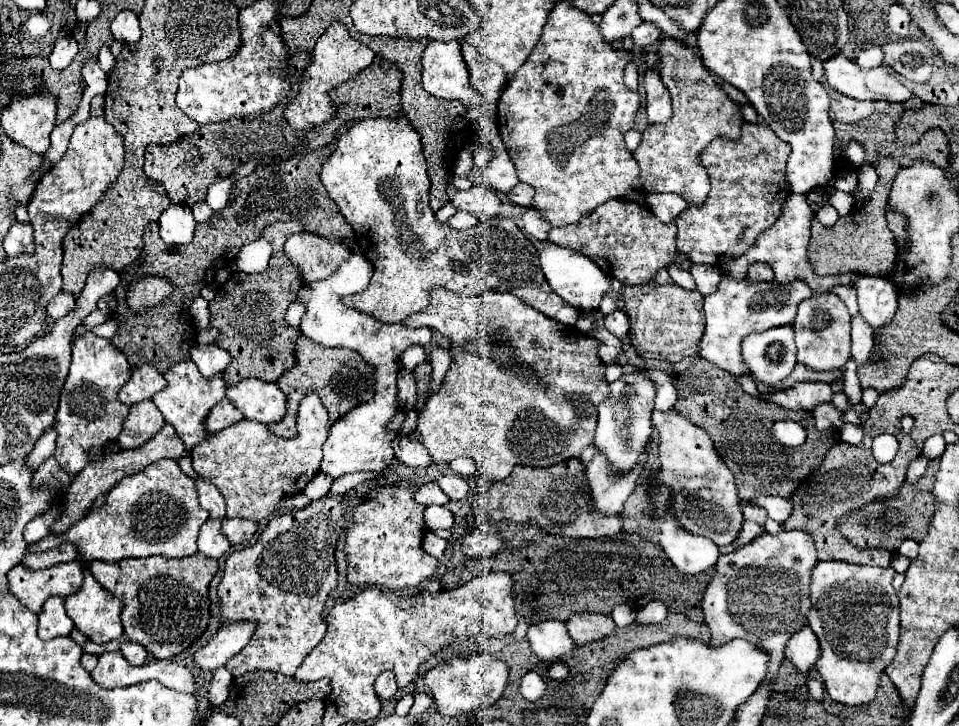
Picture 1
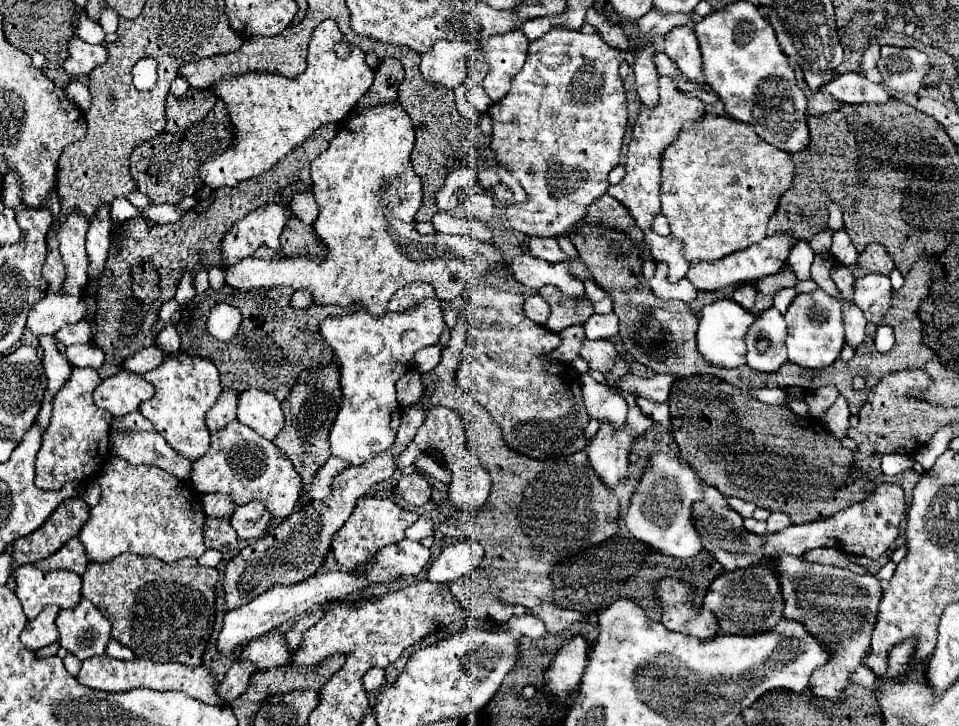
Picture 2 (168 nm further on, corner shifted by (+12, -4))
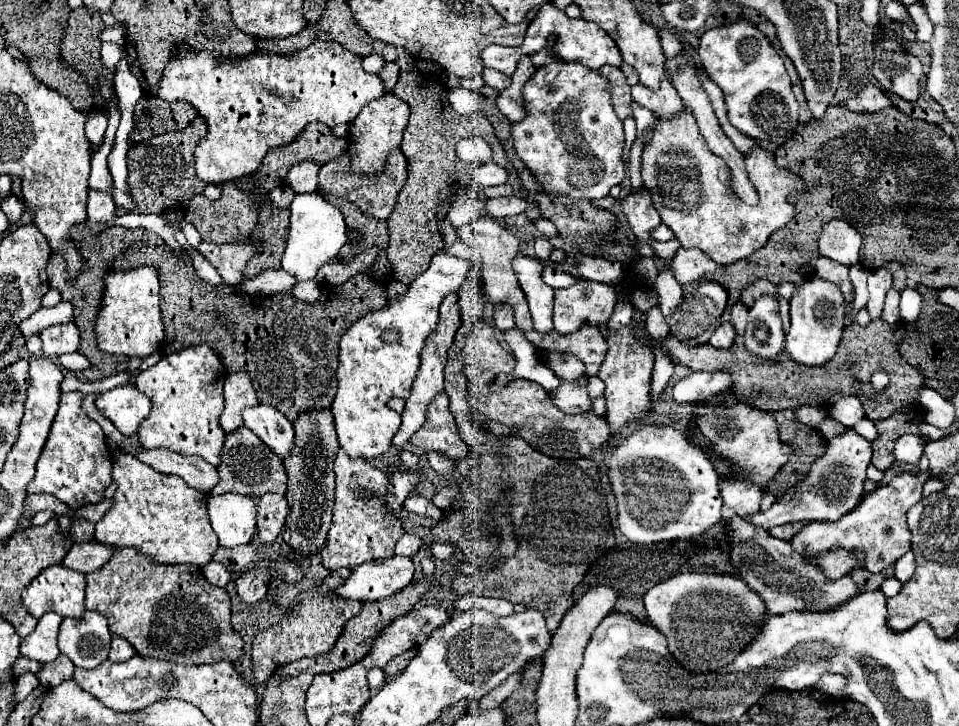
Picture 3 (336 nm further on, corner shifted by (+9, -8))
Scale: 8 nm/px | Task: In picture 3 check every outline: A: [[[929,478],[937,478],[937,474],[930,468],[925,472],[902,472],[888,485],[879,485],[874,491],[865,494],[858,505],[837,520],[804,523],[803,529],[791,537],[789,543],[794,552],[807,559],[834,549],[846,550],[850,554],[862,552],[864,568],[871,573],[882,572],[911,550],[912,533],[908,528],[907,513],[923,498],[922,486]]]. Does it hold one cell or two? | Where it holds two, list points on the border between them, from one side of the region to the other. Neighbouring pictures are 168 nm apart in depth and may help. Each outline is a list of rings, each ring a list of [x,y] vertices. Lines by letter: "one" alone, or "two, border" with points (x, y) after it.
A: one

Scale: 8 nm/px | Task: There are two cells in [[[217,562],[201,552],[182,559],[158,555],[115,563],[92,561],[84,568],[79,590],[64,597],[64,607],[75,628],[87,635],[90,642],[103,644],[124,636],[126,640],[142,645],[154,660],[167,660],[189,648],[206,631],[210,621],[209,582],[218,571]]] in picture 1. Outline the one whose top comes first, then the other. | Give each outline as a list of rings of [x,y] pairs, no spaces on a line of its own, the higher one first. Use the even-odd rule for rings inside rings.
[[[198,552],[182,559],[158,555],[115,563],[96,560],[86,566],[92,577],[121,602],[124,638],[142,645],[154,660],[167,660],[189,648],[206,631],[210,621],[209,582],[218,571],[217,562]]]
[[[84,568],[84,579],[79,590],[64,597],[64,607],[67,615],[71,617],[75,628],[89,637],[90,642],[103,644],[118,637],[124,636],[122,621],[120,621],[120,610],[122,604],[112,596],[107,589],[101,586],[99,581],[92,577],[91,570]]]

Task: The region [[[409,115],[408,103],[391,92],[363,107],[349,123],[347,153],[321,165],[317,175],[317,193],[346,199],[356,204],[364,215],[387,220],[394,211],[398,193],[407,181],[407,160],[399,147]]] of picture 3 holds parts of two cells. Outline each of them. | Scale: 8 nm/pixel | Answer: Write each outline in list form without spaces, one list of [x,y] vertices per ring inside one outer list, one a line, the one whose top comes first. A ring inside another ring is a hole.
[[[387,93],[379,99],[374,99],[363,107],[356,115],[354,121],[349,123],[348,129],[348,155],[350,173],[354,174],[380,174],[386,170],[389,163],[390,151],[399,149],[403,135],[408,126],[410,107],[408,103],[398,99],[394,94]]]
[[[399,149],[390,151],[389,163],[386,170],[380,174],[354,174],[350,173],[349,155],[343,153],[342,157],[321,165],[317,175],[317,193],[320,195],[333,195],[346,199],[360,209],[360,212],[374,219],[387,220],[396,206],[398,193],[407,181],[407,160]]]

